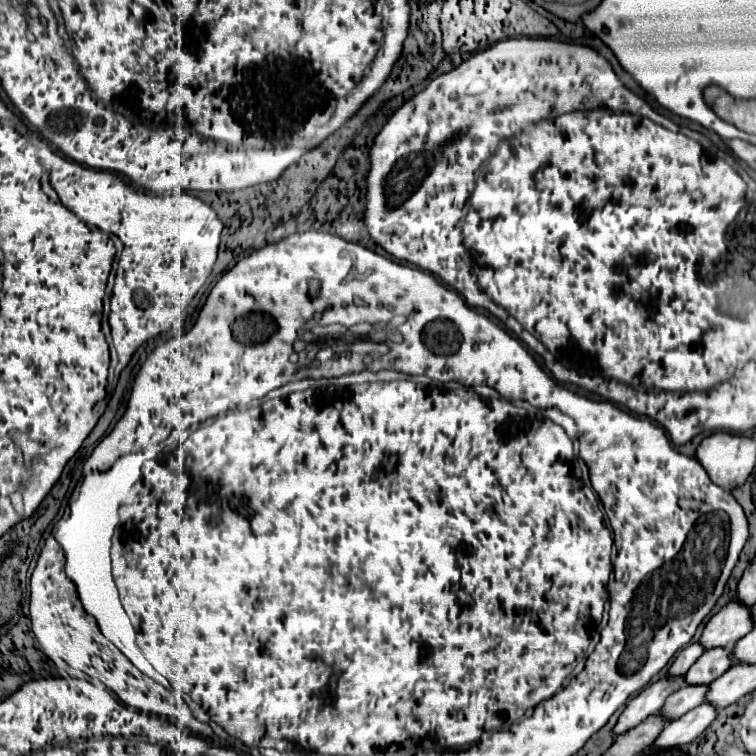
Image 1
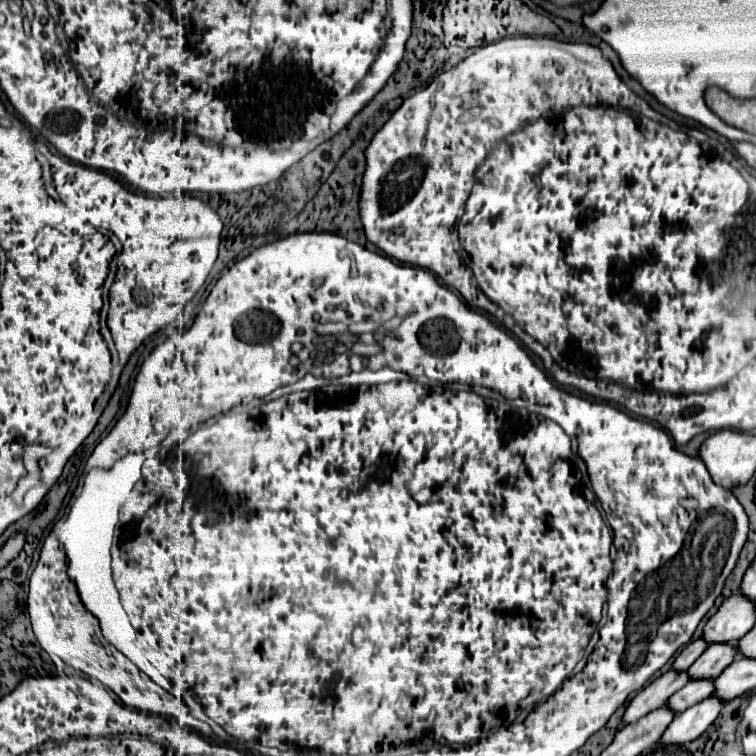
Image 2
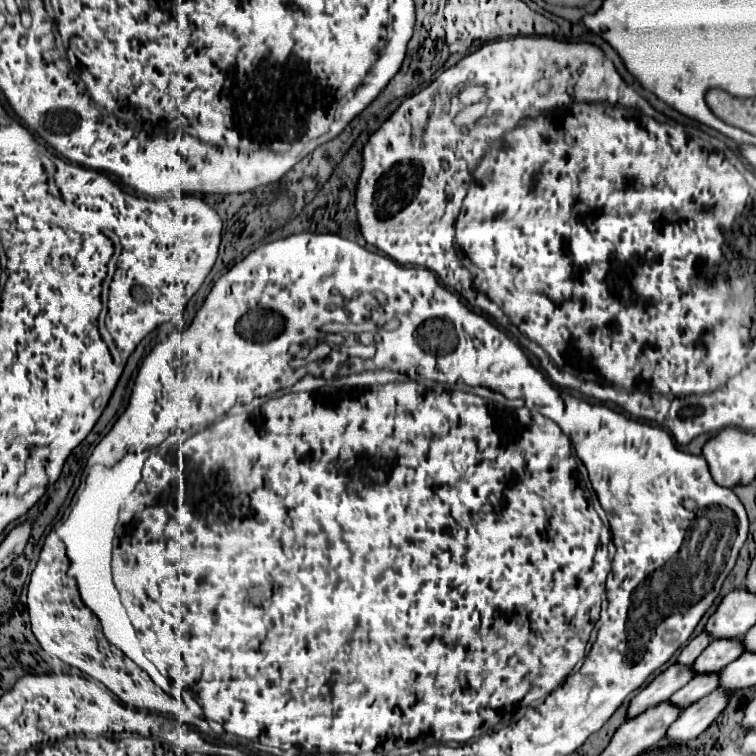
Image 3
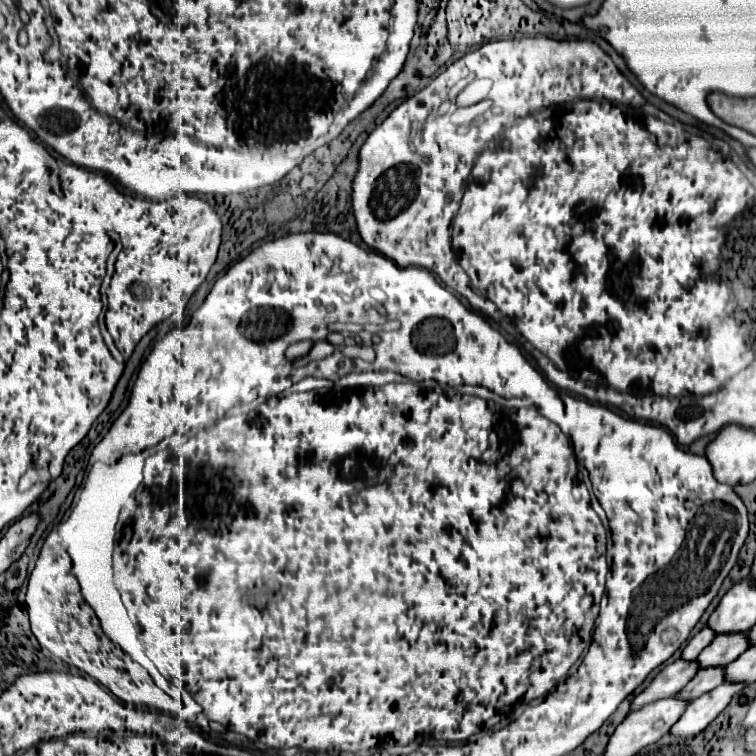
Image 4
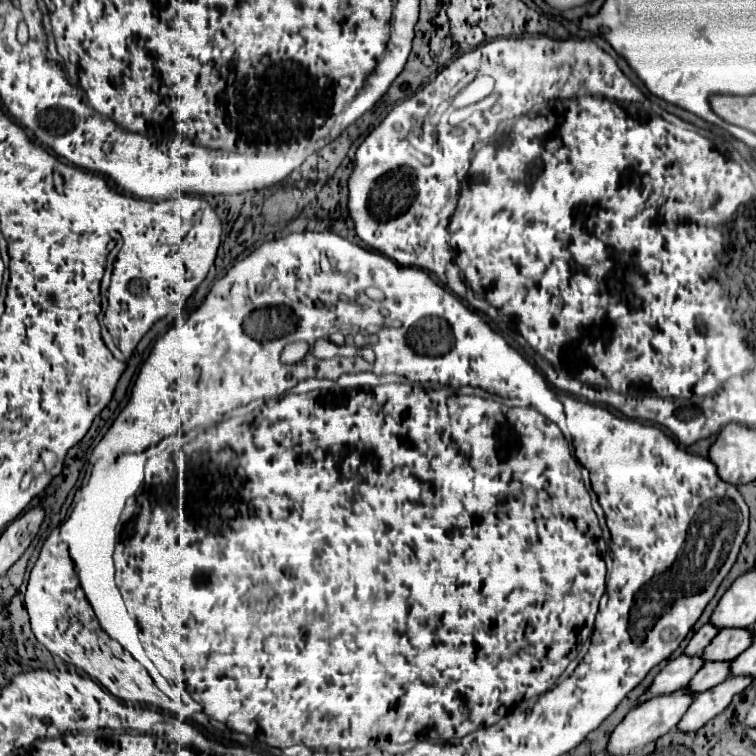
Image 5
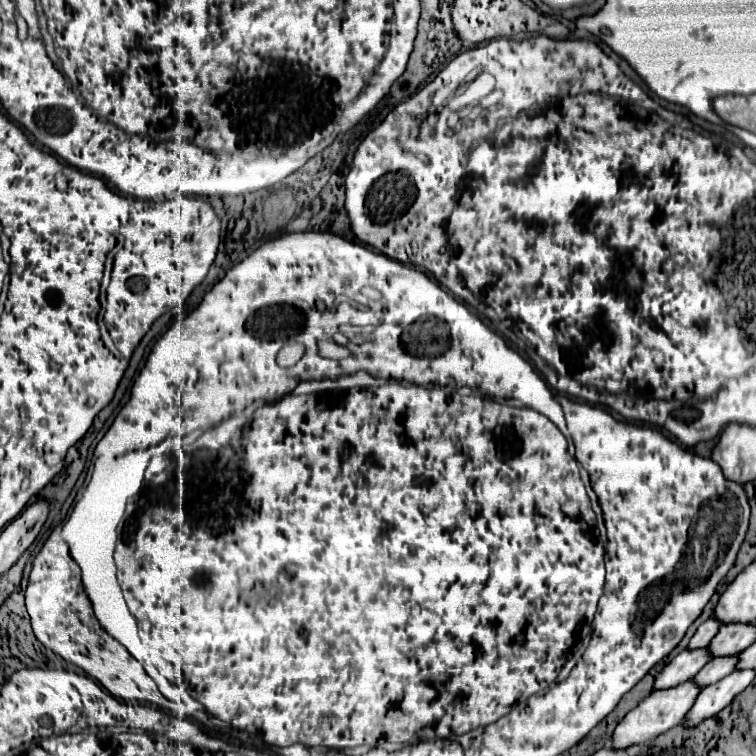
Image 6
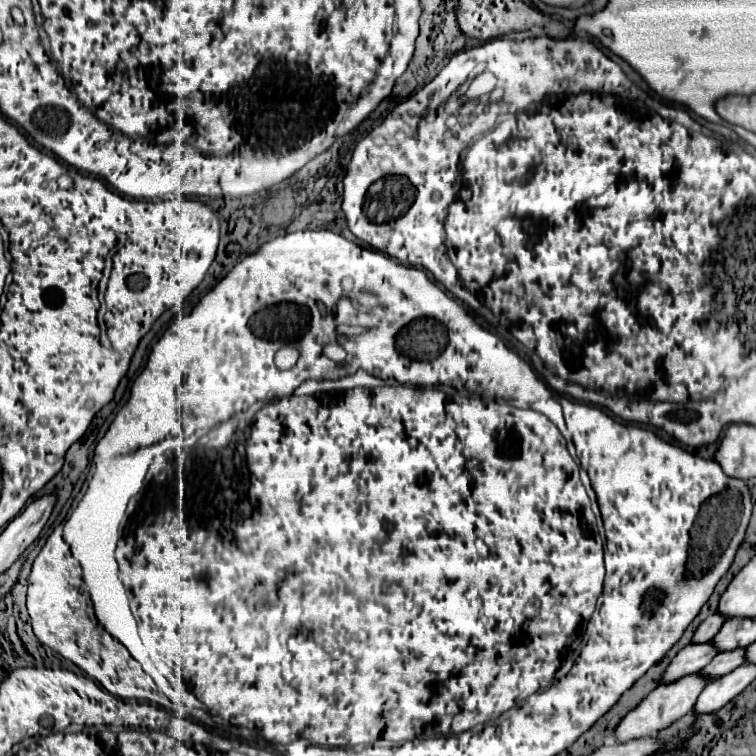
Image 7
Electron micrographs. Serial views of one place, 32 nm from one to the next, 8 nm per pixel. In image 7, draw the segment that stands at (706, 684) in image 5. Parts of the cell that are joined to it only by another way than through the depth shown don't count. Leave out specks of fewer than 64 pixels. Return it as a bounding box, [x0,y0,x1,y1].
[700,648,744,682]

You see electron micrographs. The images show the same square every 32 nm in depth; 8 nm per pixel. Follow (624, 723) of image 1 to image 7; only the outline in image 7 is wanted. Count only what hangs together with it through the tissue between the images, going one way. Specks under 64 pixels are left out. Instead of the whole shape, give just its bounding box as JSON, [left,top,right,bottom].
[658,642,716,684]

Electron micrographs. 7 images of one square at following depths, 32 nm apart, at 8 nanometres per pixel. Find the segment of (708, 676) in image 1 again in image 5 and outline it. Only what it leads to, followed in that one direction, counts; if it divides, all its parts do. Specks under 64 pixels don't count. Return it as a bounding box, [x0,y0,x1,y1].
[700,628,752,662]

